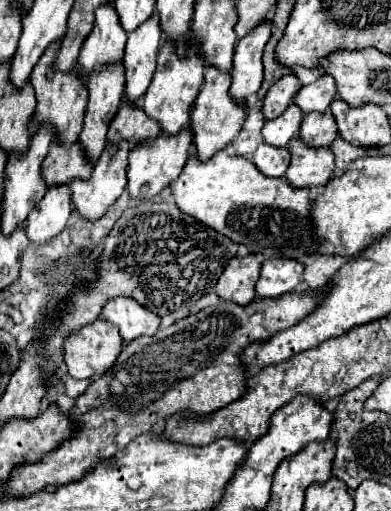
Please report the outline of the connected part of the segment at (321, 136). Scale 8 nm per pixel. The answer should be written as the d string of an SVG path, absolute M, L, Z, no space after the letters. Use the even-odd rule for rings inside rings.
M310 112L304 114L302 126L300 126L300 138L306 146L320 148L330 146L334 138L338 136L334 116L330 112Z

